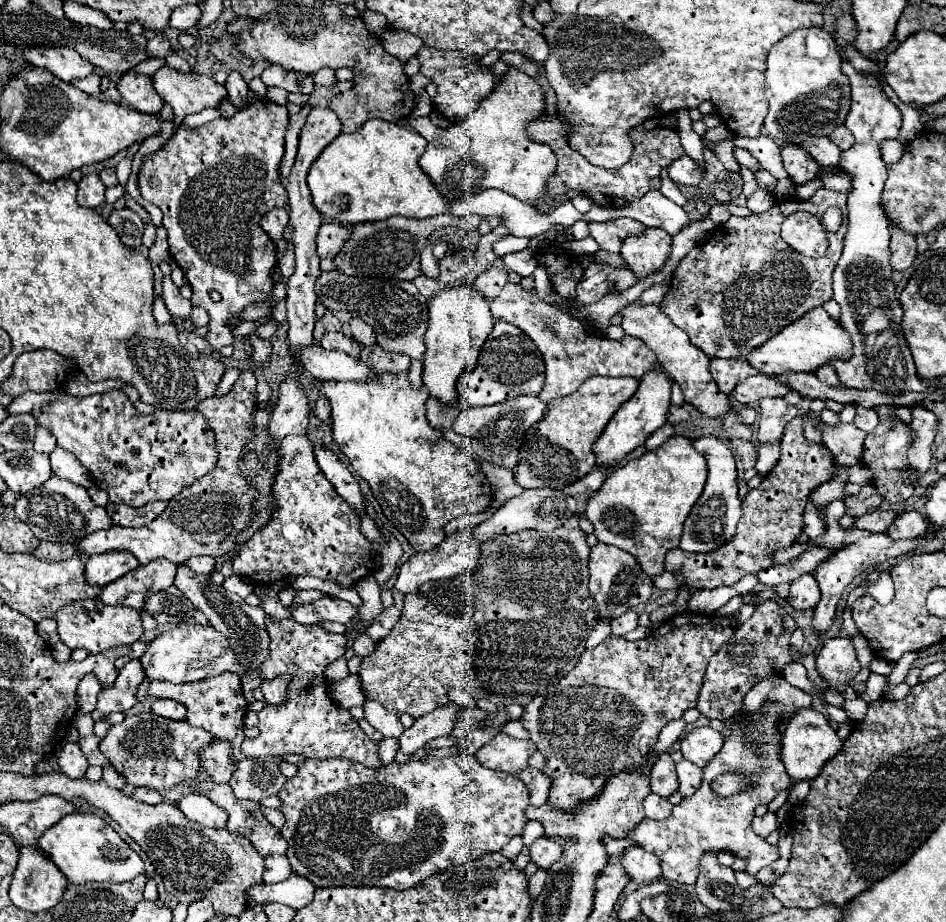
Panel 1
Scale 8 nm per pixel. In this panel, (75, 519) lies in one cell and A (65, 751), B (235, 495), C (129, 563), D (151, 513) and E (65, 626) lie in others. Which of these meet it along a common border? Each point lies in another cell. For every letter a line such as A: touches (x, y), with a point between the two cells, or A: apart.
A: apart
B: touches (93, 531)
C: apart
D: touches (109, 514)
E: apart

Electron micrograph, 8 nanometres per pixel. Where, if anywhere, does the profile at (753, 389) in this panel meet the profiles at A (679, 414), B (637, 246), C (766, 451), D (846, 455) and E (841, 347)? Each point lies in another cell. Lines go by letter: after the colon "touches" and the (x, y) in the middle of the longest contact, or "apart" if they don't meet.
A: apart
B: apart
C: apart
D: apart
E: touches (768, 374)

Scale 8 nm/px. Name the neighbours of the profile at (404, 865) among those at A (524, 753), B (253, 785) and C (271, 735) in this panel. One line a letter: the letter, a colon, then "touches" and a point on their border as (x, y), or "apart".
A: touches (492, 768)
B: touches (284, 786)
C: touches (346, 758)

